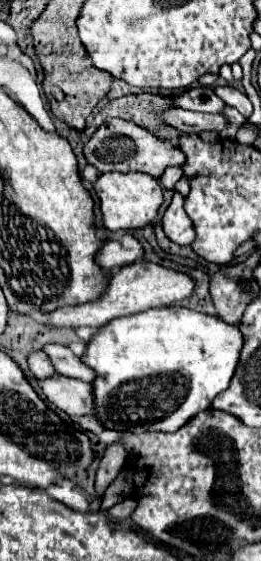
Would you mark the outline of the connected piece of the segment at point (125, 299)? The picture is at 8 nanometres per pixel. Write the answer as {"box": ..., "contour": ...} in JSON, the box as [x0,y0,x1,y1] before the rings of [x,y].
{"box":[49,261,195,327],"contour":[[[135,261],[133,265],[127,265],[127,267],[123,267],[111,275],[109,289],[103,293],[101,299],[97,299],[93,303],[75,305],[75,307],[55,309],[51,313],[49,321],[53,327],[83,327],[83,325],[103,327],[117,317],[135,315],[135,313],[155,309],[155,307],[169,307],[177,301],[189,299],[193,295],[193,291],[195,291],[195,281],[191,275],[177,271],[177,269],[167,269],[167,267],[157,265],[157,263]]]}

